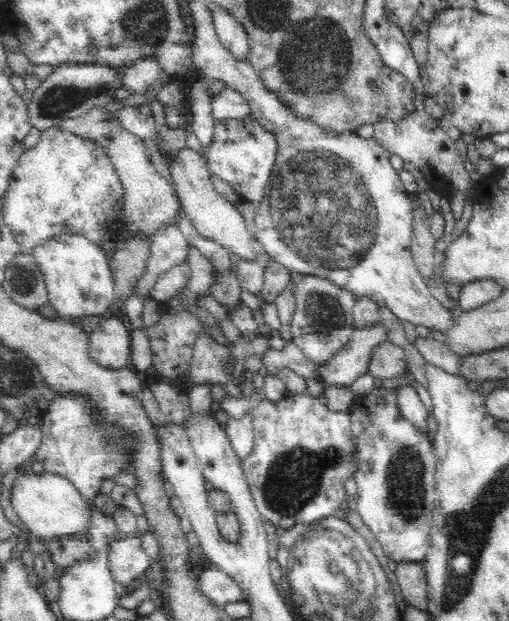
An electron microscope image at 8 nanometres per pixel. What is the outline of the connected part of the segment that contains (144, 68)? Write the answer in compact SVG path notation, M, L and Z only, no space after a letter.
M149 57L149 59L124 68L123 74L120 76L120 85L131 95L139 95L139 93L145 95L153 87L153 83L155 83L161 70L158 63Z

